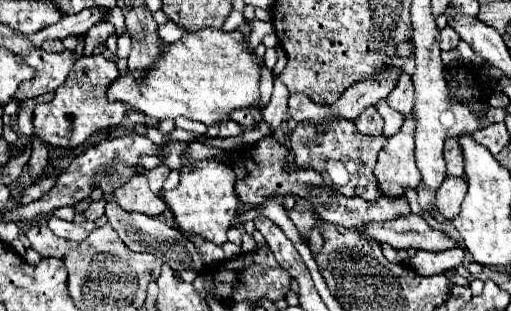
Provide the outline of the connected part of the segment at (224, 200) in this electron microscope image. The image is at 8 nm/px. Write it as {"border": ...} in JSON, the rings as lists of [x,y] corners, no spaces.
{"border":[[[200,160],[194,166],[184,168],[180,172],[180,184],[174,190],[164,192],[164,200],[174,214],[176,228],[184,234],[202,236],[204,240],[210,240],[216,246],[226,244],[228,242],[226,232],[232,226],[232,220],[238,210],[234,180],[236,180],[234,170],[214,160]]]}

